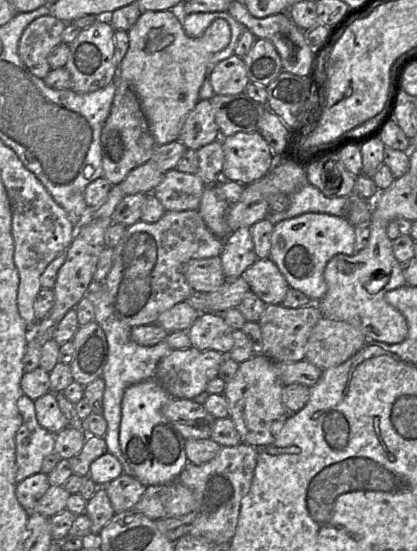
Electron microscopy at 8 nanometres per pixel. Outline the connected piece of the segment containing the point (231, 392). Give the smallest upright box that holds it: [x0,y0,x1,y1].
[223,354,288,448]

